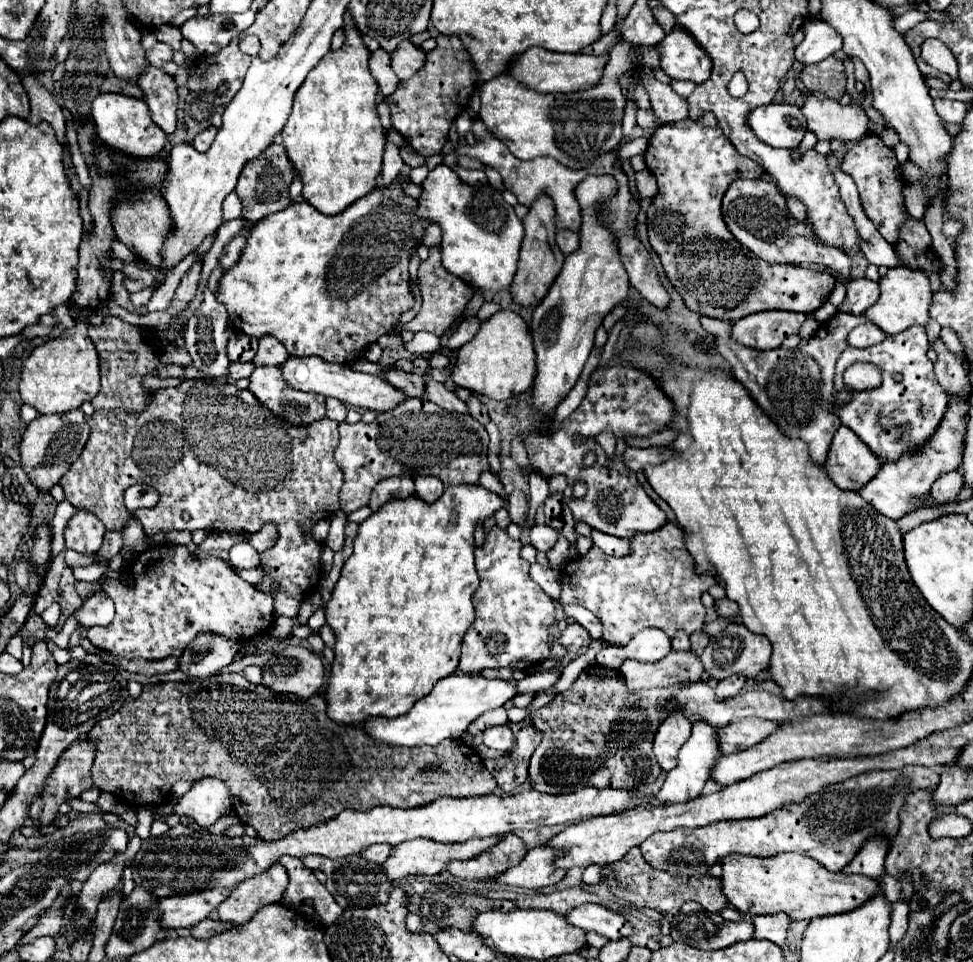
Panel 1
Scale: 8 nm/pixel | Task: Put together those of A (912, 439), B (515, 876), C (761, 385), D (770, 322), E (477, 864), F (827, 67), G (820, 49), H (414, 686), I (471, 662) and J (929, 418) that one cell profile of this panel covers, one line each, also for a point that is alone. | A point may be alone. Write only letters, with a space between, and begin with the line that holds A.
A J
B
C
D
E
F
G
H
I

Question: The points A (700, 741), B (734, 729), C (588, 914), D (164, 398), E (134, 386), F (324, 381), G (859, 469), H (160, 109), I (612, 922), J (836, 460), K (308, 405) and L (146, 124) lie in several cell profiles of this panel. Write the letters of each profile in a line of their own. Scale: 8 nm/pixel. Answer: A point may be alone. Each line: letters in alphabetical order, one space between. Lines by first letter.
A
B
C I
D
E
F
G J
H
K
L

